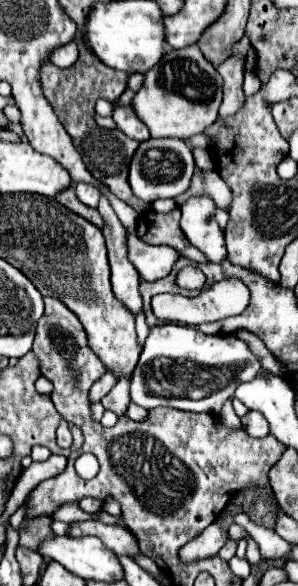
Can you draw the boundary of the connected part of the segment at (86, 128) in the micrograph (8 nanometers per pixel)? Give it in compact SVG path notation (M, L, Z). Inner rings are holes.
M80 48L80 58L74 66L62 70L54 64L44 64L42 72L40 72L44 96L52 104L60 124L70 134L70 138L72 138L76 150L80 152L86 168L90 170L90 174L96 180L102 180L116 198L124 200L128 206L132 206L136 212L142 214L148 208L148 204L138 200L128 186L128 164L132 160L134 150L138 148L138 142L132 138L126 138L126 134L122 134L118 130L104 130L94 120L96 100L98 98L106 98L110 102L118 100L118 96L126 90L126 80L128 80L126 72L114 72L112 68L98 64L98 60L94 60L94 56L90 56L90 52L86 52L86 48Z

